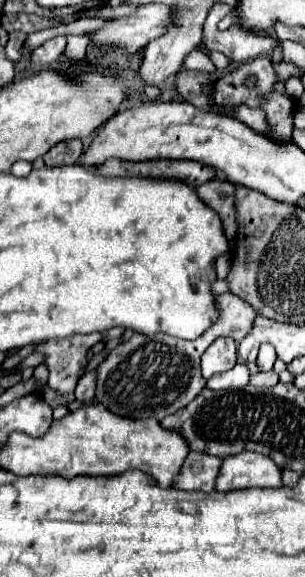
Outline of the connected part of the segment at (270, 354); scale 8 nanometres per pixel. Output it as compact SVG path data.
M263 344L263 346L259 348L259 356L257 356L257 366L259 366L259 370L261 370L261 372L269 372L269 370L273 370L275 360L277 360L277 356L275 356L273 346Z

